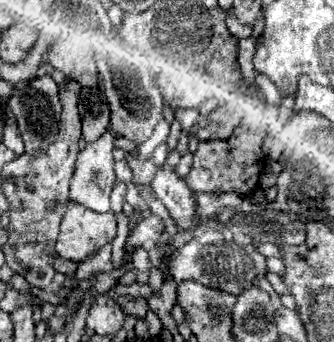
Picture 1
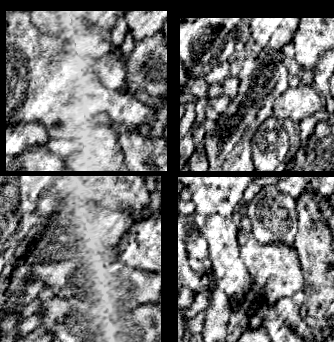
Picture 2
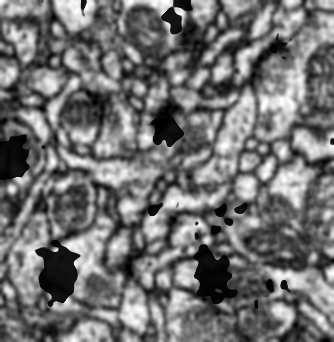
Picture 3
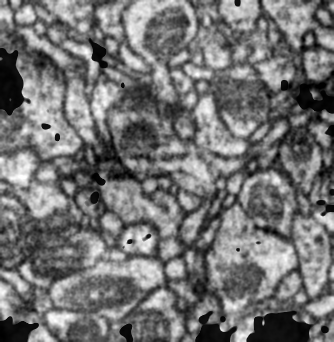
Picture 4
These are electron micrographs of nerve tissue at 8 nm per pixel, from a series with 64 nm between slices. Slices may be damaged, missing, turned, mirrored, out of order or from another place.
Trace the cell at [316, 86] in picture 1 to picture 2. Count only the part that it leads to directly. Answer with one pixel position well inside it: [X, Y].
[13, 141]

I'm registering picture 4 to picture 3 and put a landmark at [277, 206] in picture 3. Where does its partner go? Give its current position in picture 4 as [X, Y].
[60, 217]

